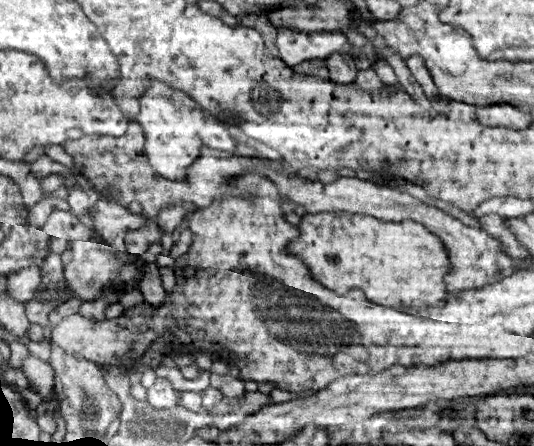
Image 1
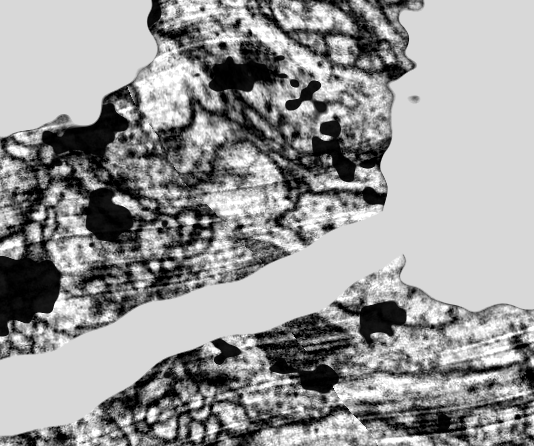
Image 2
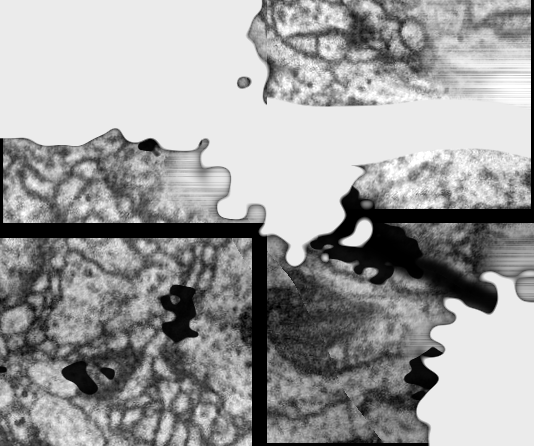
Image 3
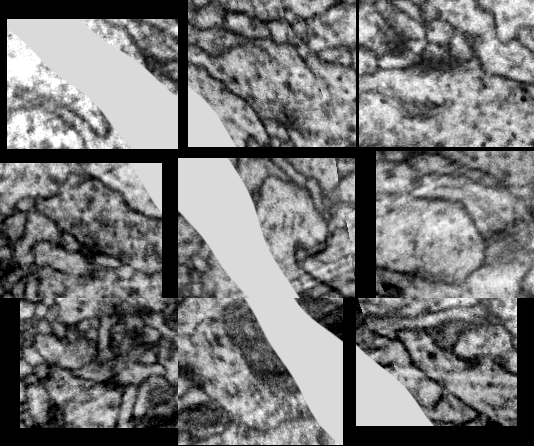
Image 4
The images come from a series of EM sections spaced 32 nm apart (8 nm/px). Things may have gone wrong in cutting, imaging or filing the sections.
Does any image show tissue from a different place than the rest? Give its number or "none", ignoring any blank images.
none

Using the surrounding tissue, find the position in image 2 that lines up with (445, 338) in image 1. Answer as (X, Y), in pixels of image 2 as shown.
(429, 345)

